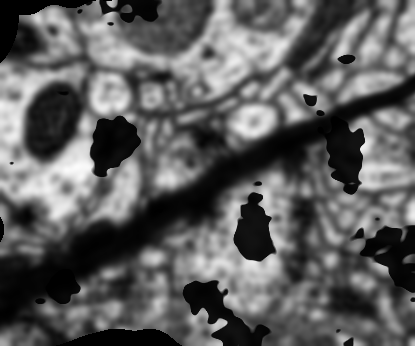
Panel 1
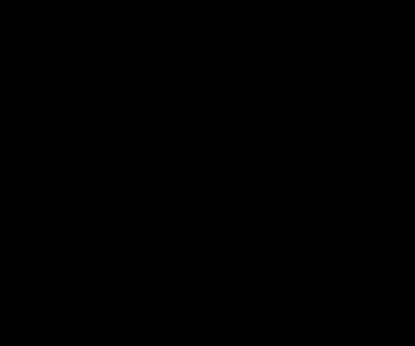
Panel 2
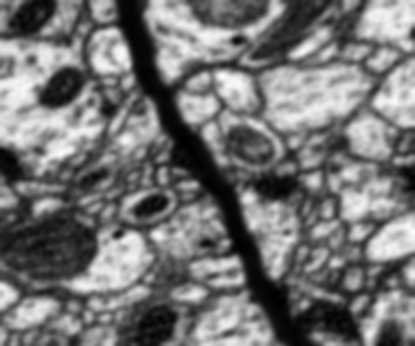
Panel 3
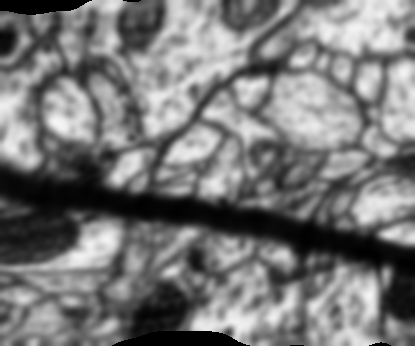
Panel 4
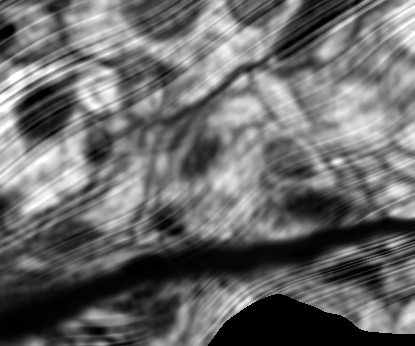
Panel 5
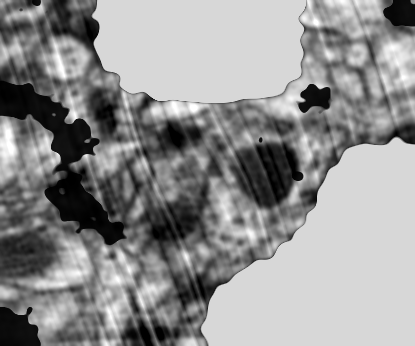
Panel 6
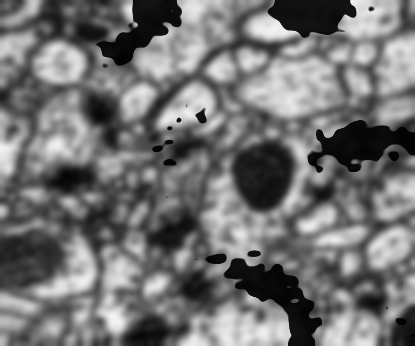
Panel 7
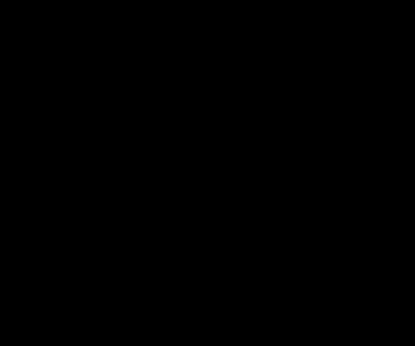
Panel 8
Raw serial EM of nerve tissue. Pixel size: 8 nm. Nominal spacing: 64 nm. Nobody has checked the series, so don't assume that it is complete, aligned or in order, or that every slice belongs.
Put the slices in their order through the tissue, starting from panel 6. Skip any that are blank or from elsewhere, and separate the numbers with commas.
6, 7, 4, 3, 5, 1

